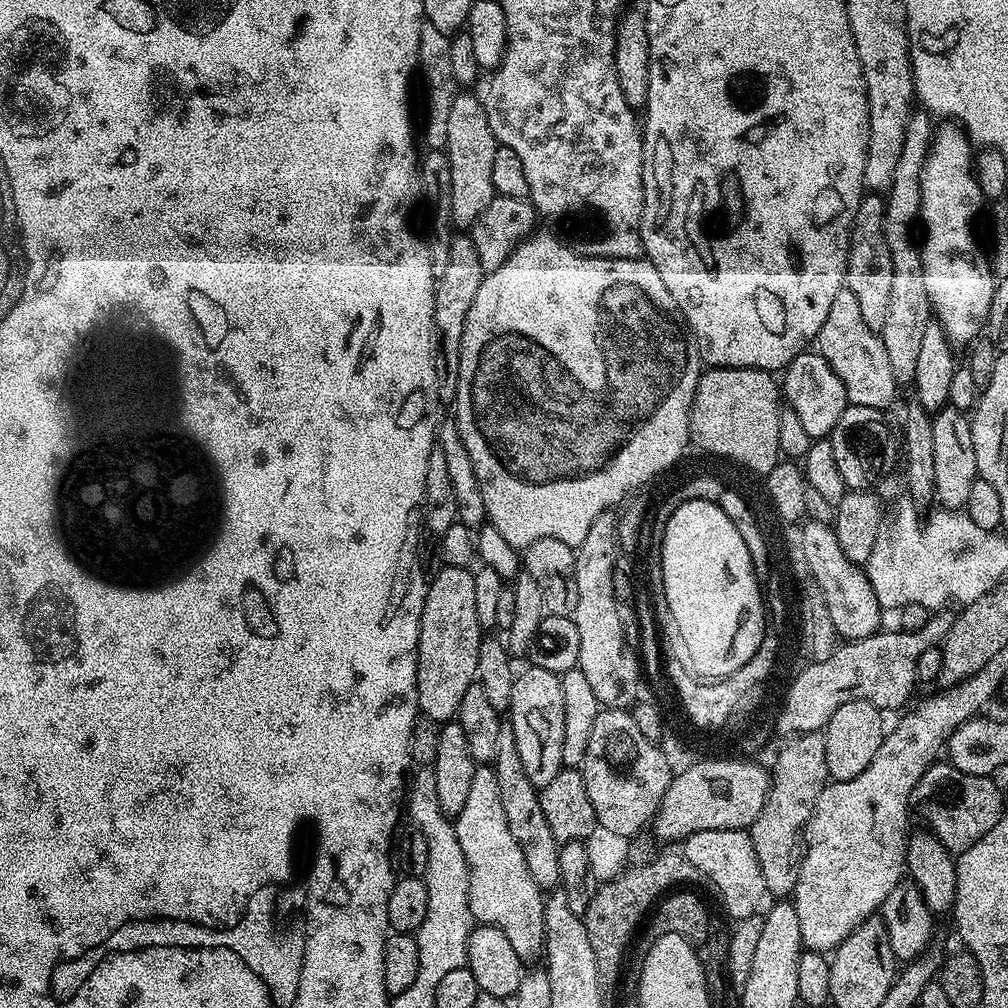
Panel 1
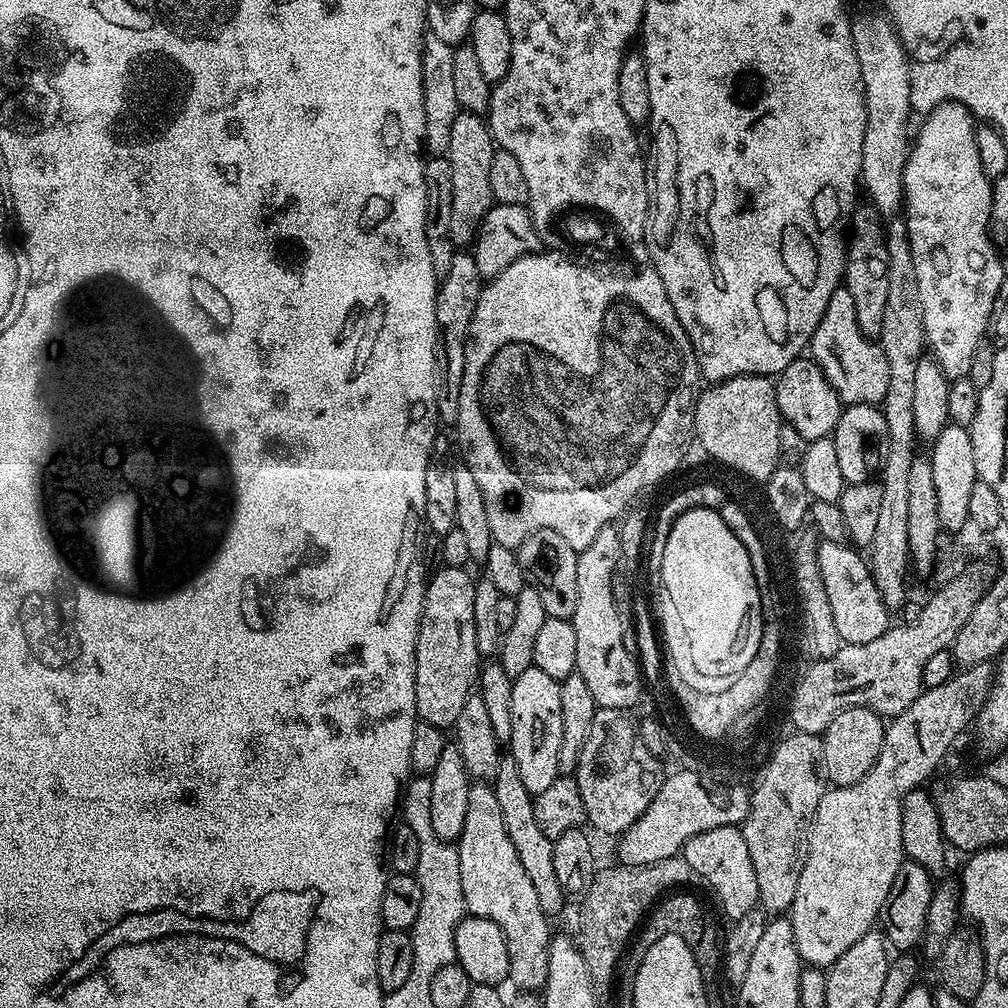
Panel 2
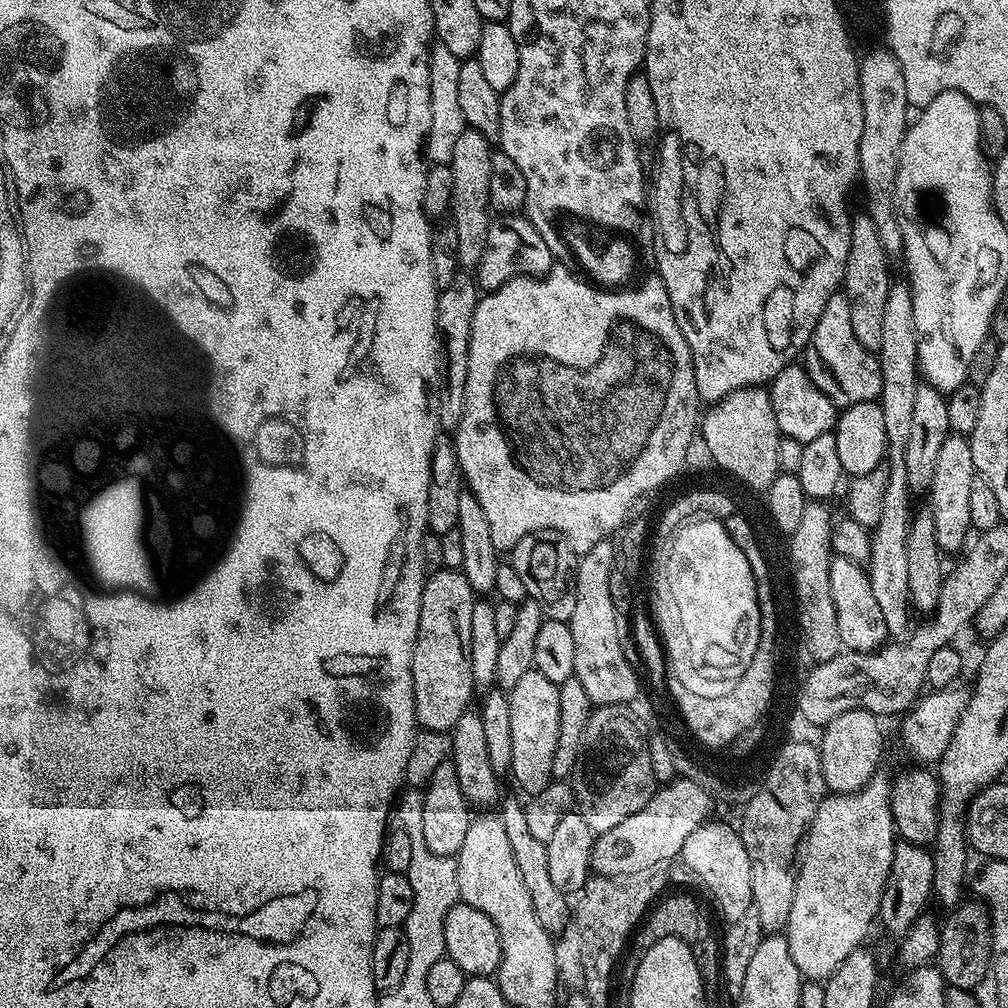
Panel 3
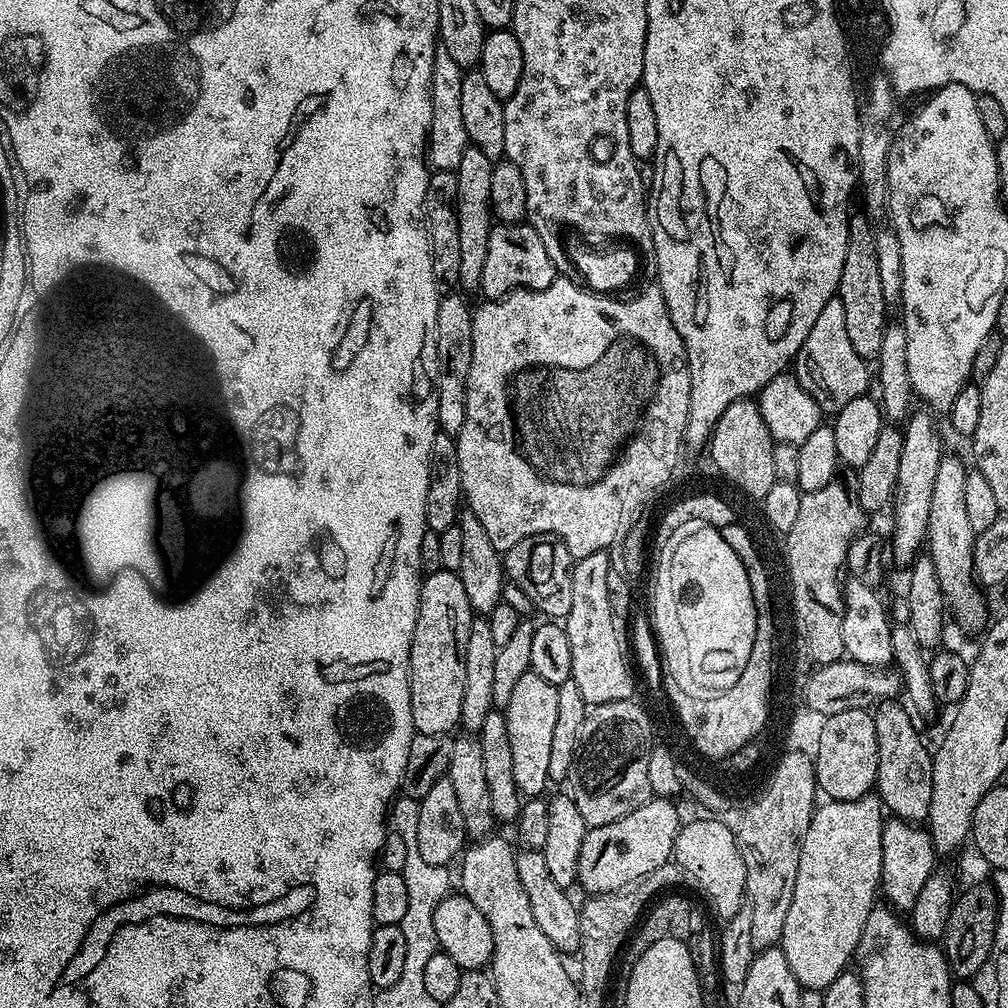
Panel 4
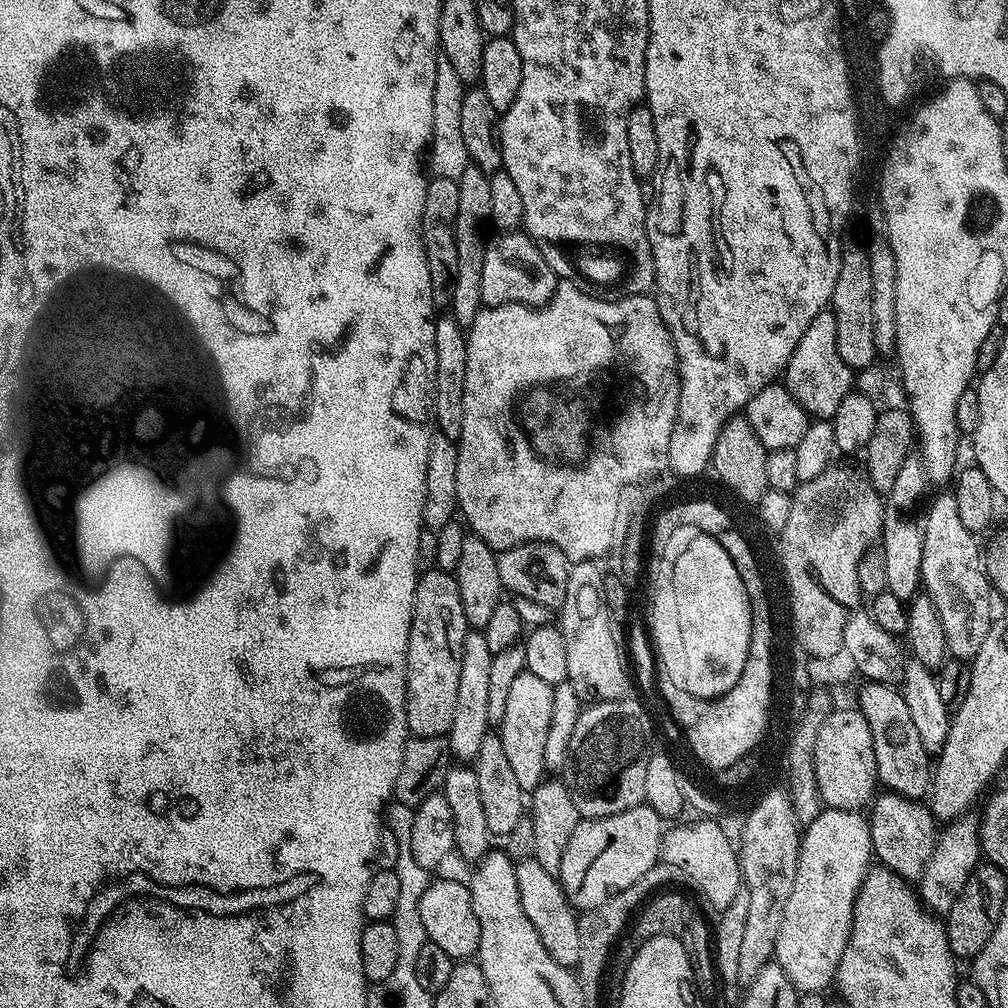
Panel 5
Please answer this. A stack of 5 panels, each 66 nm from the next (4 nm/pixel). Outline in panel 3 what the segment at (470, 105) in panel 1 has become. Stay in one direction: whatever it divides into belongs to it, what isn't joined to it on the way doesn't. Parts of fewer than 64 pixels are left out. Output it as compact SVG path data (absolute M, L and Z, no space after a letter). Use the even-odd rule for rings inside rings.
M465 127L462 138L454 146L454 154L450 167L454 174L454 194L450 209L450 221L456 231L456 248L454 255L456 263L461 269L472 270L480 263L483 252L486 250L486 234L490 230L494 219L490 211L490 158L493 145L480 132Z

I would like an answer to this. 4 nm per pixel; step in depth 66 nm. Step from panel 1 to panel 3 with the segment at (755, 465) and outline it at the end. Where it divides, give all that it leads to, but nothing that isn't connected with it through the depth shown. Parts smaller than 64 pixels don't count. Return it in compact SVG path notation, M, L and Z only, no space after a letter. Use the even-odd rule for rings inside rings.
M757 386L734 390L709 408L712 409L708 413L705 411L699 421L698 432L701 437L704 435L704 444L713 462L728 476L770 487L780 472L778 442L781 434L778 422L774 422L774 406L768 397L768 388Z

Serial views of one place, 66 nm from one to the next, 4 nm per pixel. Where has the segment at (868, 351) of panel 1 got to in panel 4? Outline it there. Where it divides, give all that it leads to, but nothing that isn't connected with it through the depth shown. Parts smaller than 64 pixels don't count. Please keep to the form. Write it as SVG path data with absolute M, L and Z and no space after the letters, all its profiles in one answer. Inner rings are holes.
M839 298L826 302L814 326L810 326L810 334L806 334L806 342L802 342L794 361L794 375L802 390L806 390L825 413L835 414L846 406L846 402L854 402L854 398L869 391L868 368L869 361L855 353L846 335L846 313L842 310L842 302Z

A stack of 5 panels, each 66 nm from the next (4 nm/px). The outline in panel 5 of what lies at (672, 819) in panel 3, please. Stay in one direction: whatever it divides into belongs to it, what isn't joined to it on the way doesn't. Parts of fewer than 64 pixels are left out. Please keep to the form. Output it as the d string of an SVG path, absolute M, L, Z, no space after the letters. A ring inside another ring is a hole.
M647 803L634 806L630 810L622 810L613 816L581 819L574 834L570 834L570 842L566 842L566 854L562 854L562 866L558 873L560 885L564 887L566 898L572 903L573 908L596 908L619 891L638 882L646 870L661 862L660 847L665 831L665 821Z

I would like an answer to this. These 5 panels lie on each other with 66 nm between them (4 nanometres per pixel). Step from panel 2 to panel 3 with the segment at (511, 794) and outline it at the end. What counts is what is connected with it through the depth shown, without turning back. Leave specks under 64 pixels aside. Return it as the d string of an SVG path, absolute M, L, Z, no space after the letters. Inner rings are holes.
M505 795L498 804L498 815L502 826L506 830L506 839L510 842L510 850L514 850L514 863L517 864L519 872L522 874L522 882L526 885L526 891L530 894L530 902L534 902L534 915L538 918L538 922L542 922L542 926L547 932L559 934L564 927L569 927L570 921L574 916L574 908L570 903L569 897L562 890L558 890L558 886L554 886L554 882L550 878L550 865L546 859L546 844L538 842L538 838L534 838L534 834L530 834L530 829L526 826L526 810L521 801L516 801L514 797Z

